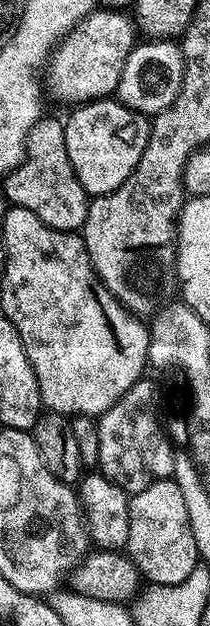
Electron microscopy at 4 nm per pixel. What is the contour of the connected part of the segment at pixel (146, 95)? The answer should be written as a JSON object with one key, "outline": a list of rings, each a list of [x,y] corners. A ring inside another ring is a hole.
{"outline":[[[147,38],[136,43],[125,62],[125,70],[121,70],[121,82],[117,89],[118,100],[134,112],[142,112],[144,116],[154,118],[158,112],[163,112],[173,106],[183,85],[184,63],[182,47],[174,39]]]}

